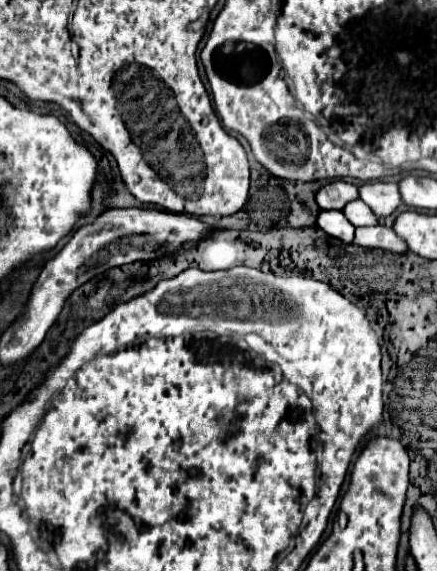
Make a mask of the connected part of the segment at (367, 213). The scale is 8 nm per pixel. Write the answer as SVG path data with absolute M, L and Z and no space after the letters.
M360 199L356 201L350 201L346 207L344 207L344 215L348 217L348 221L354 225L354 227L372 227L372 225L378 225L378 217L370 211L370 207L366 207L366 203L362 203Z

